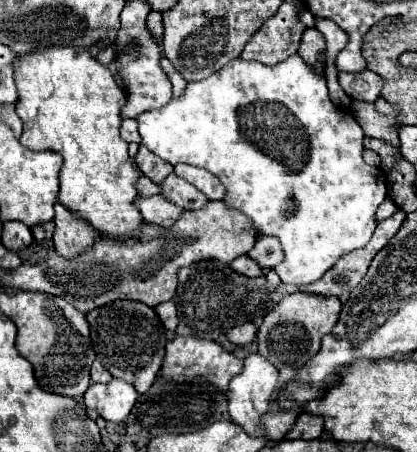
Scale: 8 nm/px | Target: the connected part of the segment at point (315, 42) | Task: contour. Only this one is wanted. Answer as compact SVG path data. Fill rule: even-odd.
M307 29L303 33L303 39L301 39L301 47L299 47L299 55L315 65L319 71L323 71L323 67L319 65L319 59L321 59L321 53L325 51L325 39L323 35L317 31L317 29Z

